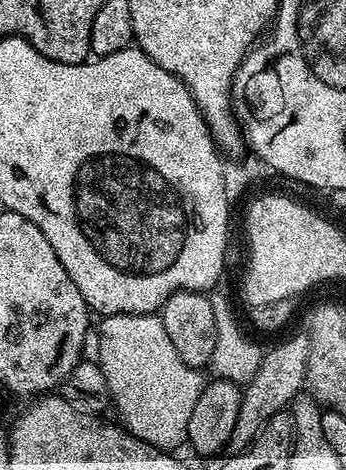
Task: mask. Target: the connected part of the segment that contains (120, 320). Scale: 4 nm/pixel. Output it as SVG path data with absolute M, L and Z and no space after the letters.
M121 313L104 315L98 321L98 365L105 373L107 394L119 410L122 426L159 451L171 453L176 450L174 447L184 446L193 405L197 405L197 397L203 391L204 376L177 357L177 349L173 349L173 341L169 341L158 314Z

